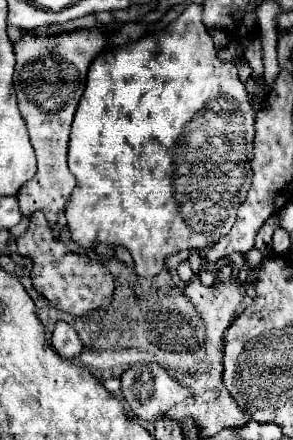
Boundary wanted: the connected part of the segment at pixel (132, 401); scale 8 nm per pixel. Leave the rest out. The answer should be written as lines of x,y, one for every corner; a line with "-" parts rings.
136,363
130,369
126,369
120,379
122,379
122,395
128,401
130,409
140,419
154,421
154,419
162,417
166,413
166,409
174,407
176,403
180,403
182,399
192,395
192,389
188,385
170,377
168,371
164,367
160,367
158,363

